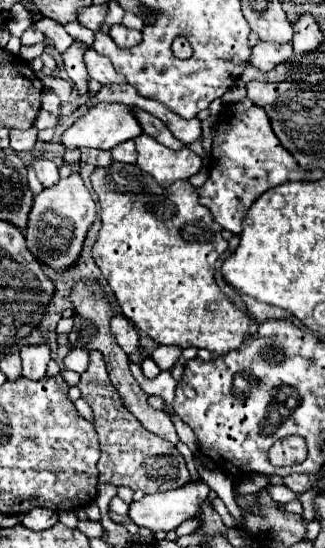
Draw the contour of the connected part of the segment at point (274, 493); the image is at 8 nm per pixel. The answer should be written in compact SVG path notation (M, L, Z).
M271 483L267 484L264 489L266 489L271 496L271 498L280 503L288 503L293 501L297 494L291 491L289 488L283 485L272 485Z

